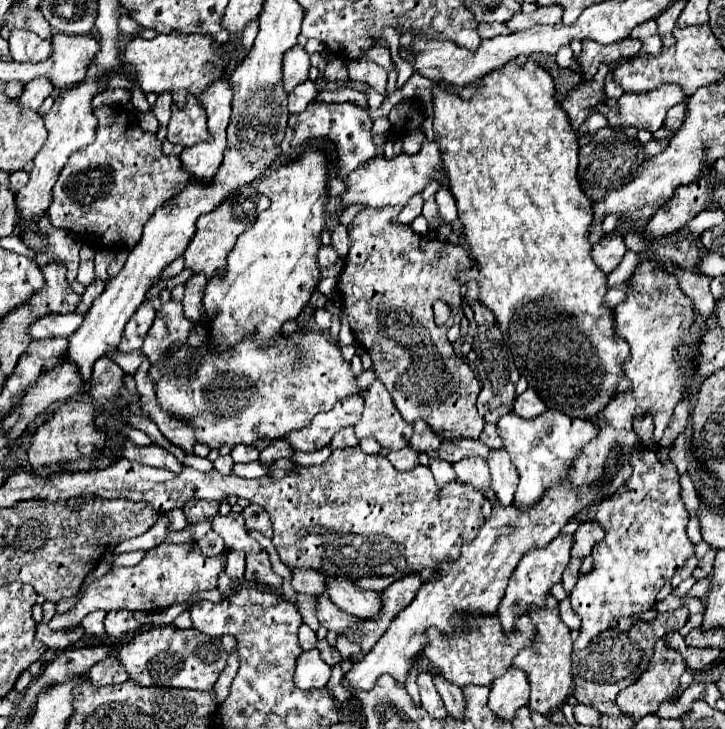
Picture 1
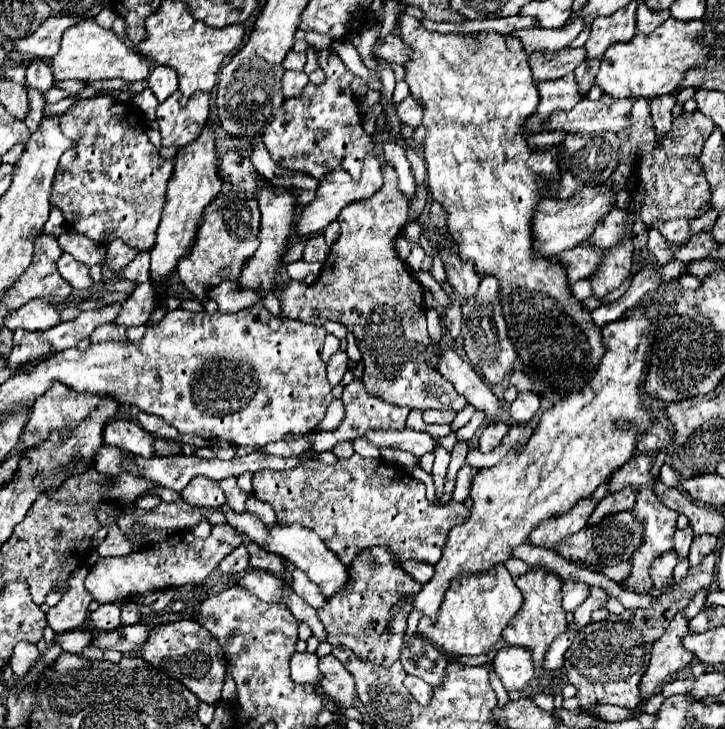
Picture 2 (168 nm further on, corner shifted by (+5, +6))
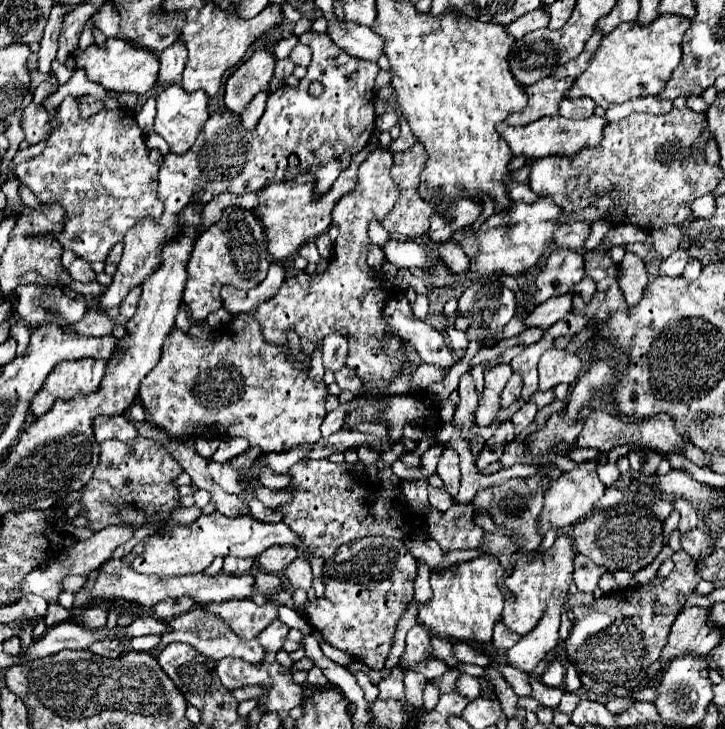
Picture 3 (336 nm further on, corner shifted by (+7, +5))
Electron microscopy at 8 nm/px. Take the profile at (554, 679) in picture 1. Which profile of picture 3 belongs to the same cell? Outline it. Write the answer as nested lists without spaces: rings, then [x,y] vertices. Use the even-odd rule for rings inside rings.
[[[559,535],[555,545],[549,551],[539,553],[537,557],[531,557],[525,561],[517,561],[513,573],[501,581],[501,587],[513,595],[507,599],[503,609],[503,623],[507,629],[511,629],[517,635],[525,635],[533,631],[533,627],[537,627],[553,591],[557,589],[563,593],[569,591],[569,585],[573,581],[573,557],[575,553],[573,553],[573,545],[569,537]]]

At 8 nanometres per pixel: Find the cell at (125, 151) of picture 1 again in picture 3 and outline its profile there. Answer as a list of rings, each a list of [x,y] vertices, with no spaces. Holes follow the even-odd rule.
[[[65,97],[57,109],[57,137],[47,139],[47,149],[25,163],[15,167],[21,183],[25,183],[41,203],[59,203],[65,209],[63,233],[59,237],[63,249],[75,251],[85,261],[103,261],[115,243],[121,243],[125,233],[143,219],[159,219],[163,201],[157,199],[157,161],[149,159],[143,141],[143,129],[137,125],[135,115],[123,109],[101,109],[97,115],[83,119],[77,109],[77,97]]]

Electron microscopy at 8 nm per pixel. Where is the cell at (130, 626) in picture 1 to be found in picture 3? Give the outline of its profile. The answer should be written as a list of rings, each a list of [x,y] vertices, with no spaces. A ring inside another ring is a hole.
[[[89,607],[83,611],[81,621],[85,627],[91,627],[91,629],[105,627],[107,625],[107,611],[105,611],[105,607]]]

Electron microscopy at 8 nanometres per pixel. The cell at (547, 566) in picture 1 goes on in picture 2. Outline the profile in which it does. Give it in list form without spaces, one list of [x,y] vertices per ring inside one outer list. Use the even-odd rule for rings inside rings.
[[[583,498],[579,500],[571,512],[553,516],[551,520],[541,522],[529,536],[531,544],[541,544],[545,548],[555,548],[555,544],[567,536],[571,536],[571,532],[577,532],[579,528],[585,528],[589,522],[591,512],[597,508],[597,502],[591,498]]]

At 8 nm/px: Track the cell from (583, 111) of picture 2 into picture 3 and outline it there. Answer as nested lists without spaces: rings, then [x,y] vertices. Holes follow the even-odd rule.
[[[549,115],[525,127],[511,127],[511,125],[499,123],[497,131],[509,143],[513,155],[525,155],[531,159],[539,159],[545,155],[573,155],[585,147],[597,145],[597,141],[601,141],[601,133],[605,125],[607,125],[607,119],[599,115],[591,115],[587,119],[565,119],[561,115]]]

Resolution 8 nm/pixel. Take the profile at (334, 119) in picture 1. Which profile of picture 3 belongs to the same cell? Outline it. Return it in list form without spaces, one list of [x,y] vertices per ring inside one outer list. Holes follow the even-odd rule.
[[[303,33],[299,41],[313,51],[307,75],[297,87],[281,85],[277,91],[269,93],[265,113],[253,131],[245,131],[239,117],[233,113],[215,113],[185,155],[169,153],[163,157],[159,171],[159,199],[165,201],[163,217],[161,221],[143,221],[127,231],[123,241],[125,251],[117,265],[119,271],[93,311],[107,313],[119,307],[125,295],[159,267],[159,253],[165,241],[175,237],[177,215],[187,207],[193,193],[205,191],[203,203],[207,203],[211,201],[213,191],[245,195],[249,191],[259,191],[273,181],[289,181],[301,173],[313,173],[317,179],[317,193],[325,193],[339,173],[347,169],[351,157],[371,141],[375,133],[373,83],[379,65],[349,57],[343,49],[337,49],[327,35]],[[315,79],[325,87],[319,97],[309,95],[309,83]]]

